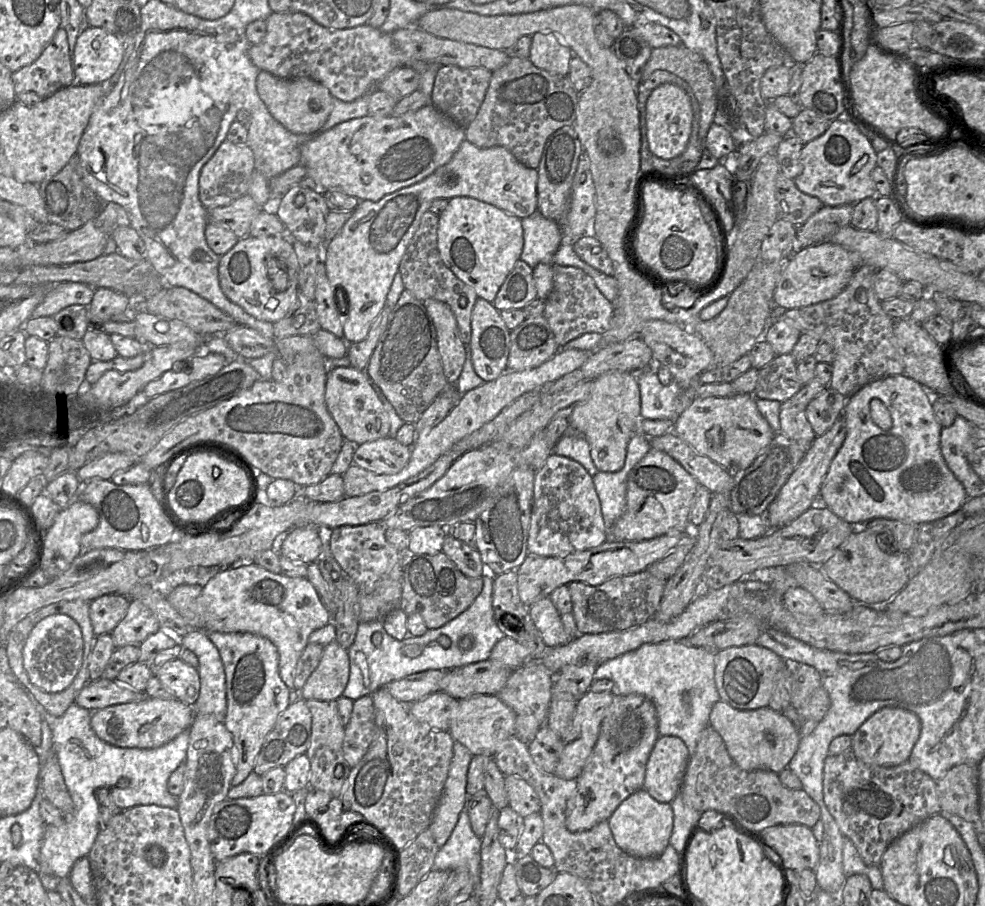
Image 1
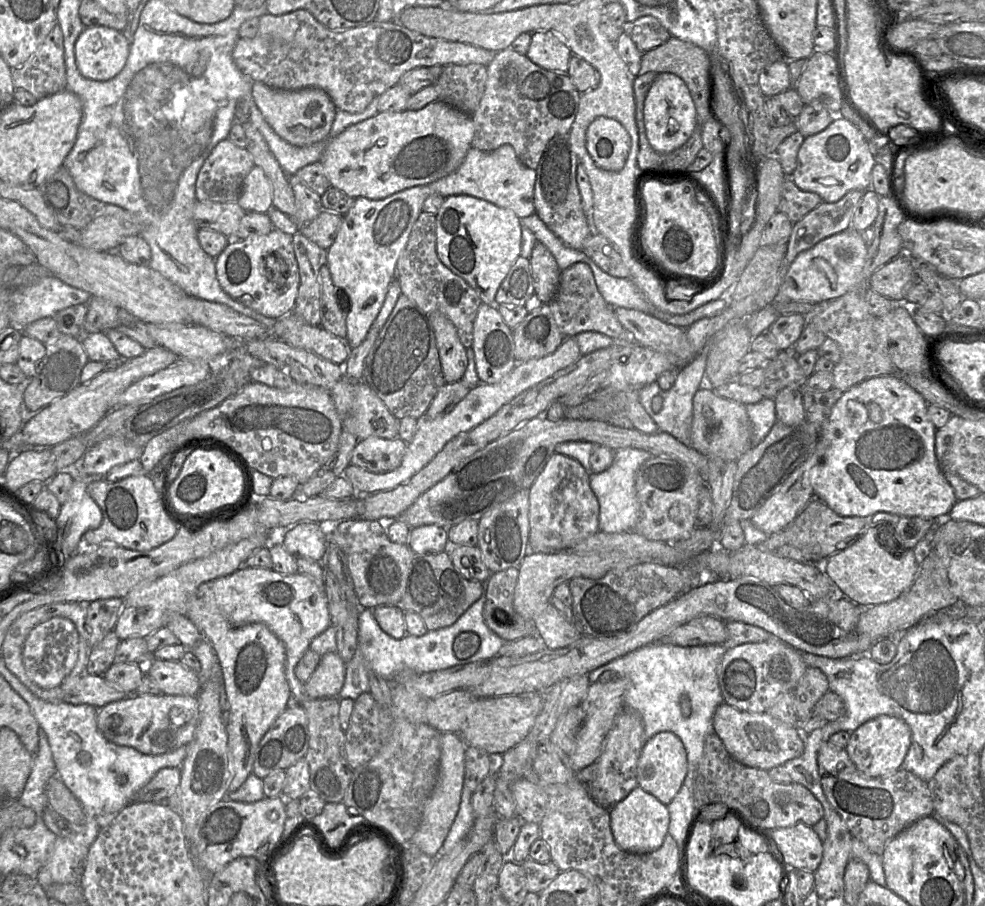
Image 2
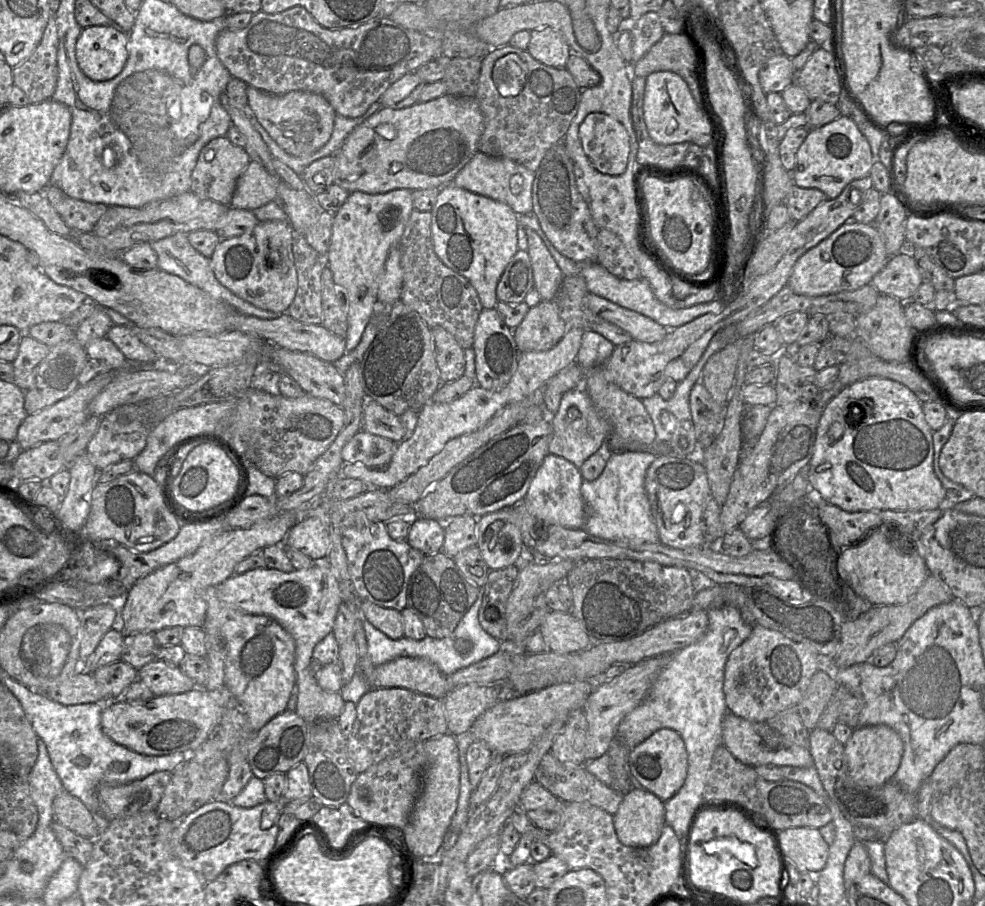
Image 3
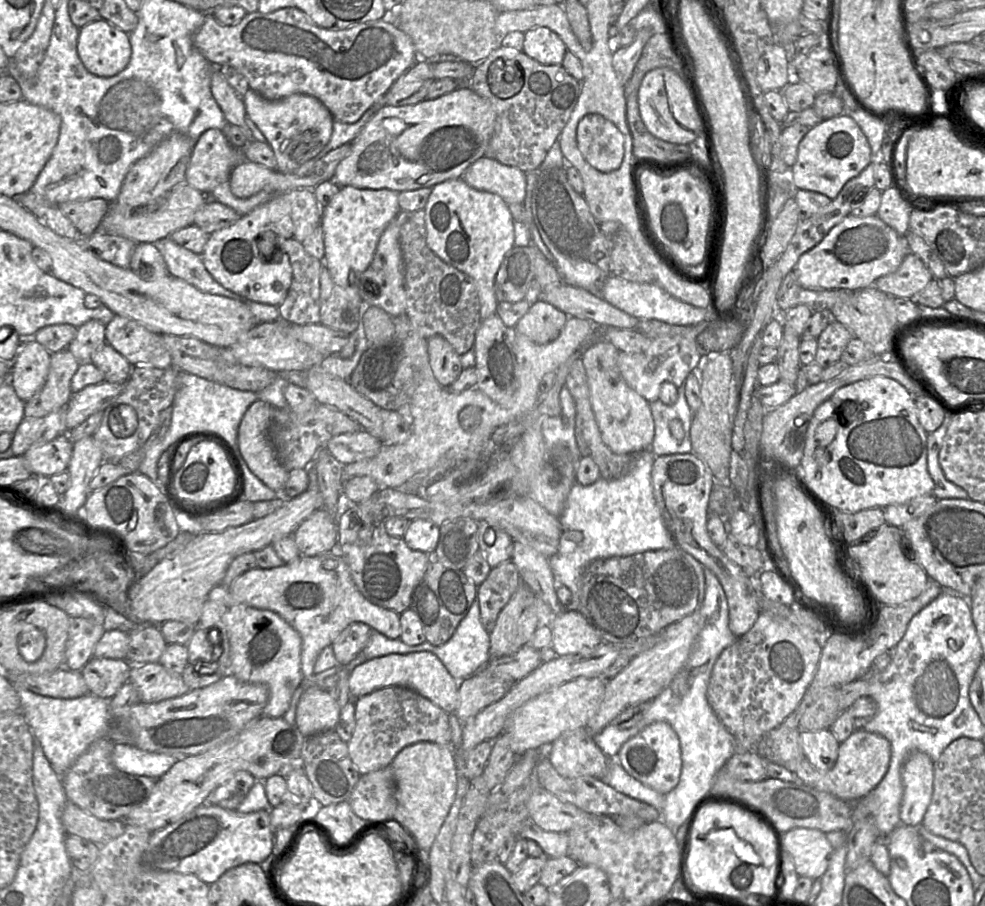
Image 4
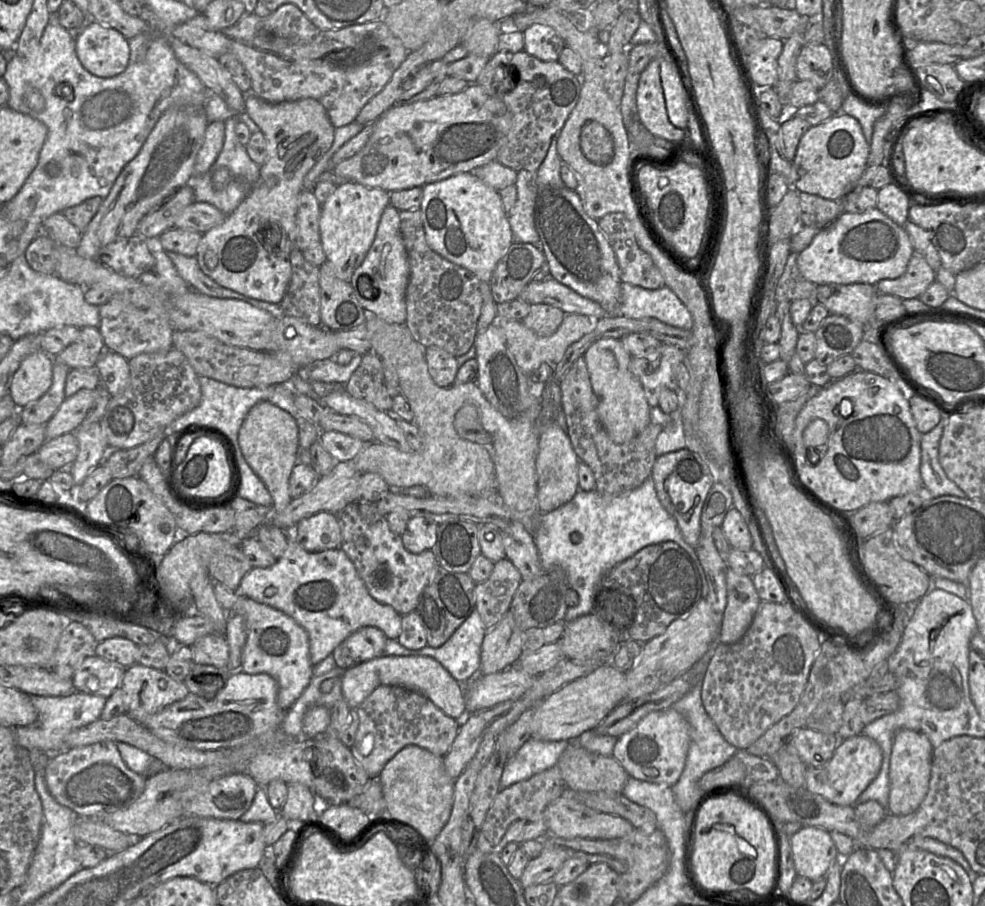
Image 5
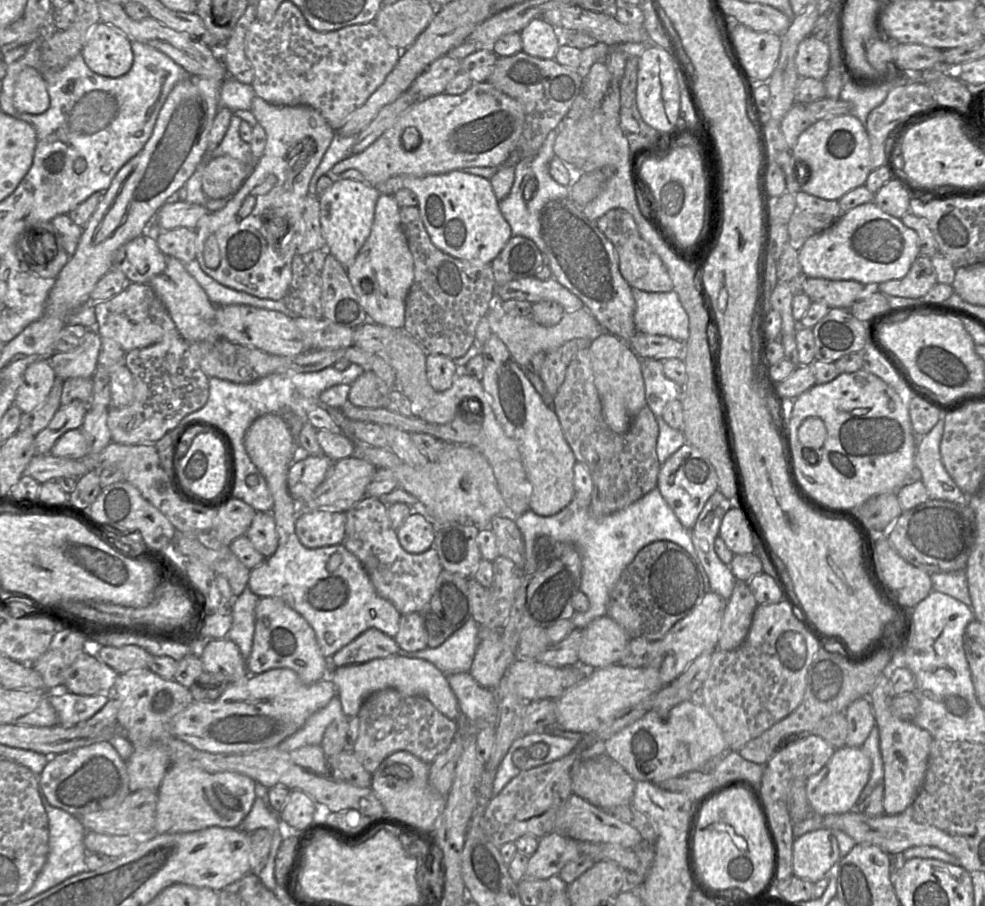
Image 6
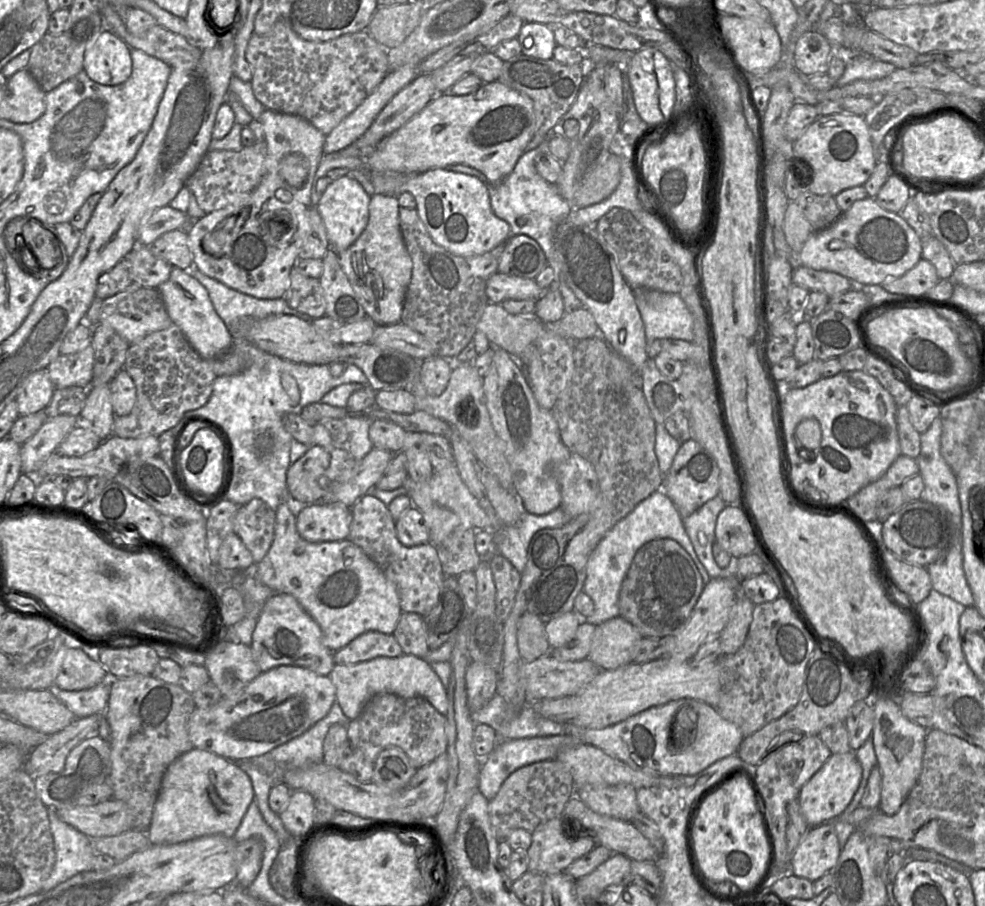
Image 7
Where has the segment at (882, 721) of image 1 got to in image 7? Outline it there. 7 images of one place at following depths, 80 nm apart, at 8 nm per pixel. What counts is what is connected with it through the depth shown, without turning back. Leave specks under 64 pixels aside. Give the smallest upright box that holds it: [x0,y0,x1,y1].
[797,752,862,827]

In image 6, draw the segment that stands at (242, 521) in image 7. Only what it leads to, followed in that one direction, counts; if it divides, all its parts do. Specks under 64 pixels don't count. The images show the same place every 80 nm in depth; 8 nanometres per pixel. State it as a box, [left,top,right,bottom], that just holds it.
[245,512,278,558]

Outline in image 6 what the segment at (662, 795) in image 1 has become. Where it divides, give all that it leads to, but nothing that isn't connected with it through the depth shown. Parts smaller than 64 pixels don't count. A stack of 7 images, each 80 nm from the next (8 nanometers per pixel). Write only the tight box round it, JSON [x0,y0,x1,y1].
[605,700,728,784]

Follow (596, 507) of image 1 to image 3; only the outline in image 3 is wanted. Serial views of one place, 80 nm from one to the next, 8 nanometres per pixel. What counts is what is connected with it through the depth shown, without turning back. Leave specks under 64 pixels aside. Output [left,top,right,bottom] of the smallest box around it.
[523,453,587,529]

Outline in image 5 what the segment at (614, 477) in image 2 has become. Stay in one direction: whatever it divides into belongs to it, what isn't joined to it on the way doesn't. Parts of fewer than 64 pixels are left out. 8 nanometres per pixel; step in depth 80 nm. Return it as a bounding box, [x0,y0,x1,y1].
[533,476,699,622]

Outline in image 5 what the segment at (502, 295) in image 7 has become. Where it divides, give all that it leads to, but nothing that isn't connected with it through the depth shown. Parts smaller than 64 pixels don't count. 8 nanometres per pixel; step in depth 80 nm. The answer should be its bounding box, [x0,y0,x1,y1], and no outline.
[518,277,609,320]

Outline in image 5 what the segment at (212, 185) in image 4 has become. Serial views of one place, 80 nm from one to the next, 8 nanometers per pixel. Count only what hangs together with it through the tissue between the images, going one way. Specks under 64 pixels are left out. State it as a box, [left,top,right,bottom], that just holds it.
[194,121,225,175]

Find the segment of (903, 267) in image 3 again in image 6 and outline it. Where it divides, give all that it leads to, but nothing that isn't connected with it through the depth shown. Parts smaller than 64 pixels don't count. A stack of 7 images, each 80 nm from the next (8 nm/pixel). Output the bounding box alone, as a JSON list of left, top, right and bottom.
[878,255,936,299]

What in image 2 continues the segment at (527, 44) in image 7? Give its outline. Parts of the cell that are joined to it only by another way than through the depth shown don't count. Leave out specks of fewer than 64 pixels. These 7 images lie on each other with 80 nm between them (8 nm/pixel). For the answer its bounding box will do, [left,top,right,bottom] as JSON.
[526,30,572,72]

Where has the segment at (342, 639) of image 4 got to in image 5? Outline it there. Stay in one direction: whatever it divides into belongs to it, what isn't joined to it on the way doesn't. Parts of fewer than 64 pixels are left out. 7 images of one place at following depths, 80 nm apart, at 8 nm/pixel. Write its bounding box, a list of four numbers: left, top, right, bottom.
[332,626,387,670]

